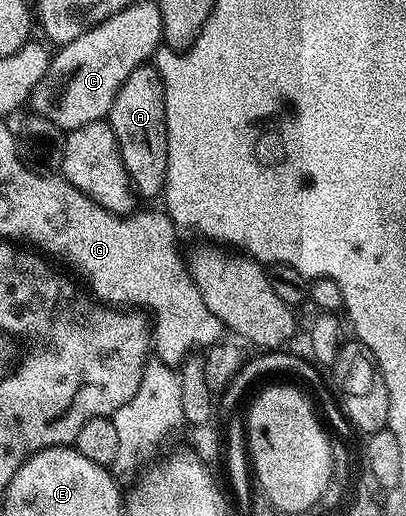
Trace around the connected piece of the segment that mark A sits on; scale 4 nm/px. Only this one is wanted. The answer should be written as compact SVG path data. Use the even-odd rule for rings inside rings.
M152 63L133 70L127 82L119 86L119 94L115 94L115 102L109 111L107 123L117 135L119 154L123 158L123 166L127 170L129 181L133 184L134 193L138 197L146 196L149 200L155 199L156 196L158 199L165 191L167 178L167 122L165 121L165 87Z

